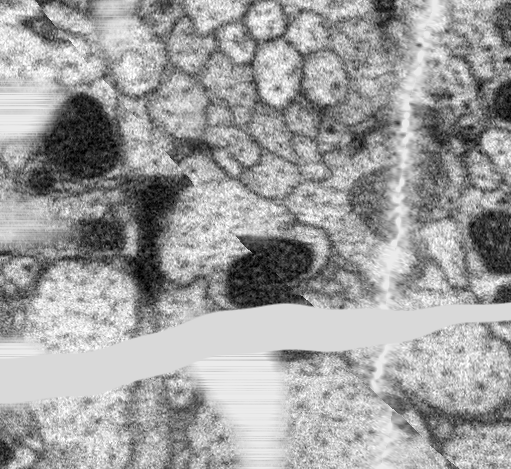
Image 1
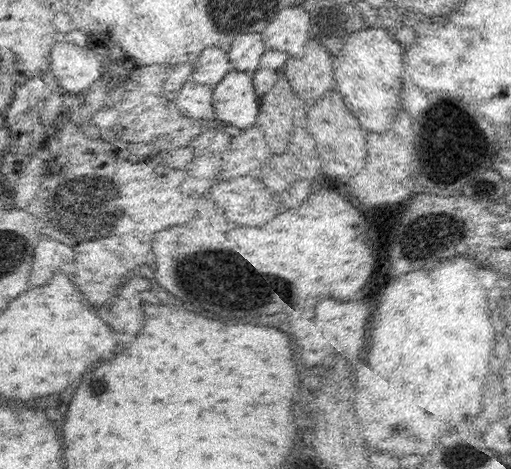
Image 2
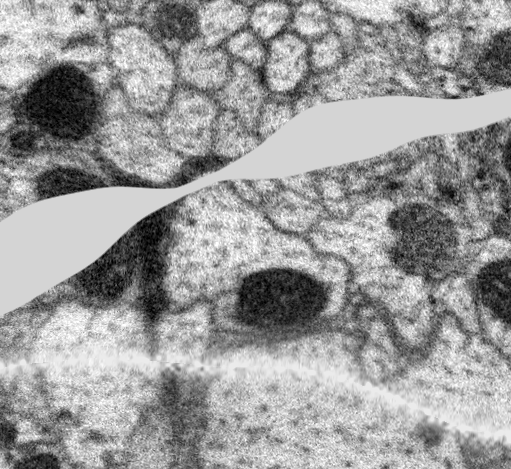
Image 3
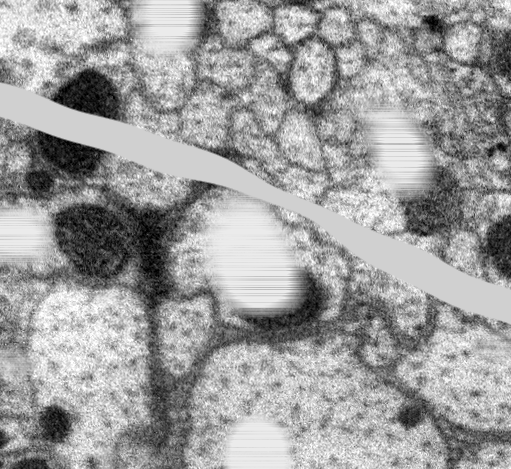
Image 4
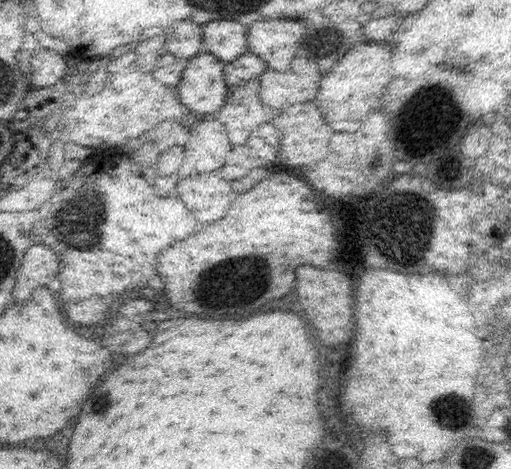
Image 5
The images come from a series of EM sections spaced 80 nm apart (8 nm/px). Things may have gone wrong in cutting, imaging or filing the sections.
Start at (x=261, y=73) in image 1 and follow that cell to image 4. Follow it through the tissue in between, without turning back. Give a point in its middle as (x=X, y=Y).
(x=313, y=73)

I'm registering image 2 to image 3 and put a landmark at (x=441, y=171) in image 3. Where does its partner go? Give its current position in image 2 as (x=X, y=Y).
(x=57, y=149)

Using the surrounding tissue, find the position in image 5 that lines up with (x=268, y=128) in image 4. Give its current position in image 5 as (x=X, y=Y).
(x=243, y=138)

